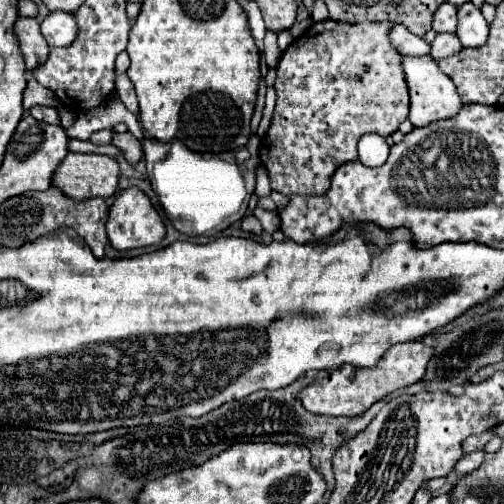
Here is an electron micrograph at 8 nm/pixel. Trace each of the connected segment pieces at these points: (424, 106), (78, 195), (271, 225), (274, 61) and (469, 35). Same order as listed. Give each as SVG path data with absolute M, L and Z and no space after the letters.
M402 55L400 65L402 65L402 73L406 77L406 85L408 85L408 93L410 93L410 115L408 115L408 119L412 121L414 127L424 127L432 121L452 117L460 111L462 101L458 97L454 83L438 69L438 63L432 57L428 57L428 55L426 57Z
M70 153L54 173L54 185L72 199L114 197L118 179L118 161L96 153Z
M256 207L254 209L254 217L262 223L262 227L264 227L266 233L272 235L278 229L278 213L276 211L266 211L266 209Z
M266 31L264 37L264 53L266 64L270 68L275 68L278 64L281 53L278 53L278 45L276 45L276 33L274 31Z
M472 3L458 7L458 29L456 35L464 47L480 47L488 37L488 23L482 17L480 9Z

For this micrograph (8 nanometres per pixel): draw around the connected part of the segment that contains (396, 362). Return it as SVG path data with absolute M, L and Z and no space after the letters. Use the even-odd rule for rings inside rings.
M422 341L398 343L398 345L390 347L390 351L386 351L386 355L382 357L382 361L376 367L360 369L354 365L342 365L336 371L332 371L328 377L318 379L318 381L310 383L306 389L302 389L300 399L302 399L304 407L316 415L336 415L336 417L338 415L344 415L344 417L362 415L376 401L384 399L392 391L418 383L426 373L432 353L434 353L434 349L424 345Z

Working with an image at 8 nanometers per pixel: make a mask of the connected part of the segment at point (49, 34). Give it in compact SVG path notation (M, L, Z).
M52 11L40 23L40 31L42 31L48 47L66 47L76 37L76 23L70 13Z

